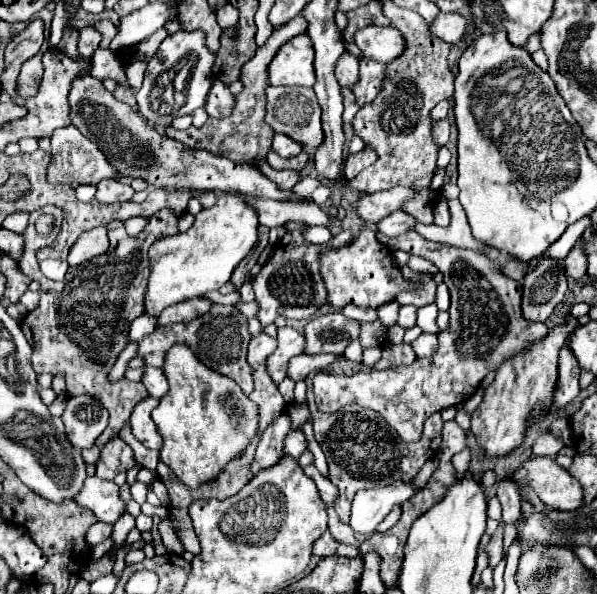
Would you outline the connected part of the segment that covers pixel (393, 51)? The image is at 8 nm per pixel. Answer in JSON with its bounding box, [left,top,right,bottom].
[355,27,405,63]

